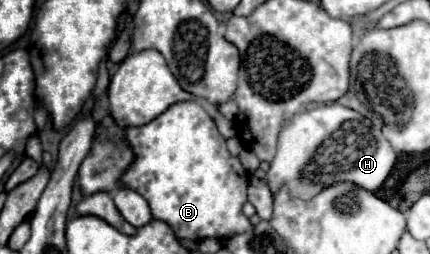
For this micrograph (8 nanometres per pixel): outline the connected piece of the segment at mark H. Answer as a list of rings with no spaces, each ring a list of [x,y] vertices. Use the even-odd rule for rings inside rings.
[[[338,102],[320,104],[312,110],[294,114],[284,122],[278,136],[278,152],[266,172],[266,184],[272,194],[280,188],[288,188],[292,198],[300,198],[304,202],[338,182],[352,182],[374,192],[384,184],[394,162],[394,148],[382,134],[374,134],[368,118]]]

